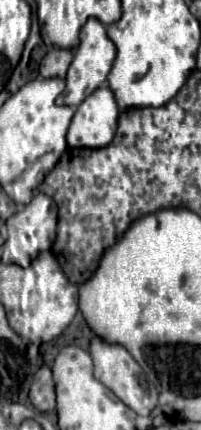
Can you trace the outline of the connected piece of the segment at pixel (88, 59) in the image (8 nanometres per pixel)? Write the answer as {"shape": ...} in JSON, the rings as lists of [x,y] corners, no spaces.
{"shape":[[[88,18],[88,22],[84,24],[82,28],[82,38],[80,38],[80,46],[74,54],[74,60],[68,68],[68,76],[66,76],[66,90],[60,94],[58,102],[60,104],[66,104],[66,106],[78,106],[90,92],[94,92],[96,88],[102,86],[102,82],[106,82],[106,76],[112,68],[112,62],[114,62],[114,56],[116,56],[116,48],[114,48],[114,42],[106,36],[106,30],[102,26],[100,20],[96,18]]]}

